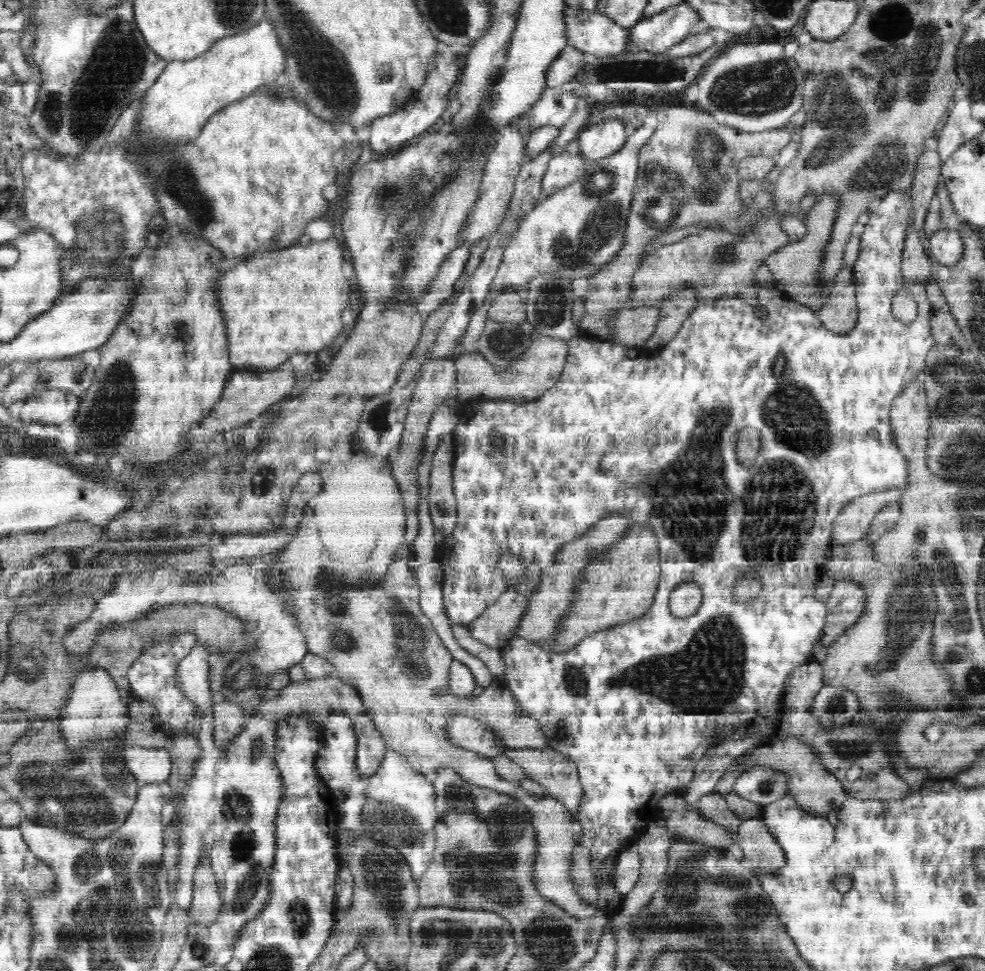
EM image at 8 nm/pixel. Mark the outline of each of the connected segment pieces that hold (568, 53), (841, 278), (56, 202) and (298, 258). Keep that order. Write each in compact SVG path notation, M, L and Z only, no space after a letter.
M568 45L547 70L547 88L562 87L583 71L585 53Z
M843 266L833 281L826 306L816 311L817 317L828 330L840 334L850 332L856 326L858 307L855 293L853 267Z
M108 142L102 150L95 153L84 153L82 156L77 156L69 161L68 159L62 159L52 153L48 153L43 149L36 147L30 152L23 154L22 158L22 176L23 176L23 205L24 212L27 221L31 224L31 228L40 228L44 232L54 236L59 244L63 245L66 250L66 254L63 256L63 267L69 273L67 280L73 288L74 285L80 284L80 280L84 281L93 277L108 277L108 276L124 276L124 272L130 272L132 262L134 258L142 252L142 248L146 246L146 230L148 230L148 224L150 220L160 213L161 208L158 206L158 199L156 199L156 187L152 186L148 178L148 174L145 174L144 170L138 166L136 162L133 162L132 158L129 158L128 154L125 154L125 148L110 148Z
M334 237L290 247L260 249L216 280L216 300L226 318L229 360L238 368L272 371L294 352L314 354L344 330L342 312L352 304L344 250Z

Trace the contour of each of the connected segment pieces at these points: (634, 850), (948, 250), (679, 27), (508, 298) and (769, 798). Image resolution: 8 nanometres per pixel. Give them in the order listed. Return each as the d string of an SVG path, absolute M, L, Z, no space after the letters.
M636 843L620 851L615 871L615 887L622 895L628 895L638 882L641 871L641 857Z
M940 228L928 239L930 241L928 255L933 262L952 266L964 254L964 245L958 231Z
M684 2L655 16L643 18L630 27L631 46L627 52L665 52L688 37L699 20L700 15Z
M513 290L498 293L487 312L487 318L520 325L527 320L526 305L519 293Z
M754 766L736 779L732 792L765 806L786 796L787 776L769 766Z

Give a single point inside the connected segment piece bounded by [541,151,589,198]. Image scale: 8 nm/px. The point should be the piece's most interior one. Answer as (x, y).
(565, 168)

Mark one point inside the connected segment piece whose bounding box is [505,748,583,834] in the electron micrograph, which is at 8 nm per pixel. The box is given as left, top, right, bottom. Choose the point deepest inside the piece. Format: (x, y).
(549, 772)

